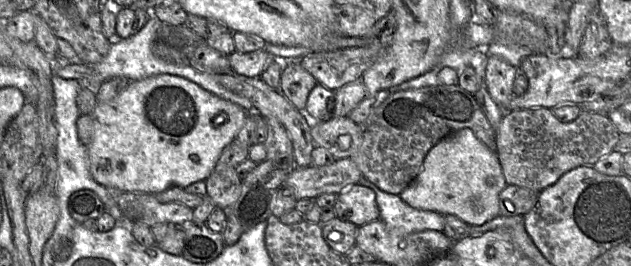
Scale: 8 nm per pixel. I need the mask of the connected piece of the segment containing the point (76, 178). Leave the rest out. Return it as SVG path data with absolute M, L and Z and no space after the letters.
M54 75L51 82L55 101L55 126L57 129L55 156L58 164L58 179L60 179L61 183L62 210L67 210L69 198L73 193L80 190L92 191L104 202L107 212L116 221L122 221L124 217L118 206L118 202L111 195L108 188L97 183L91 176L88 146L83 145L78 138L77 120L81 115L77 106L77 97L82 88L82 84L76 80L65 80Z

